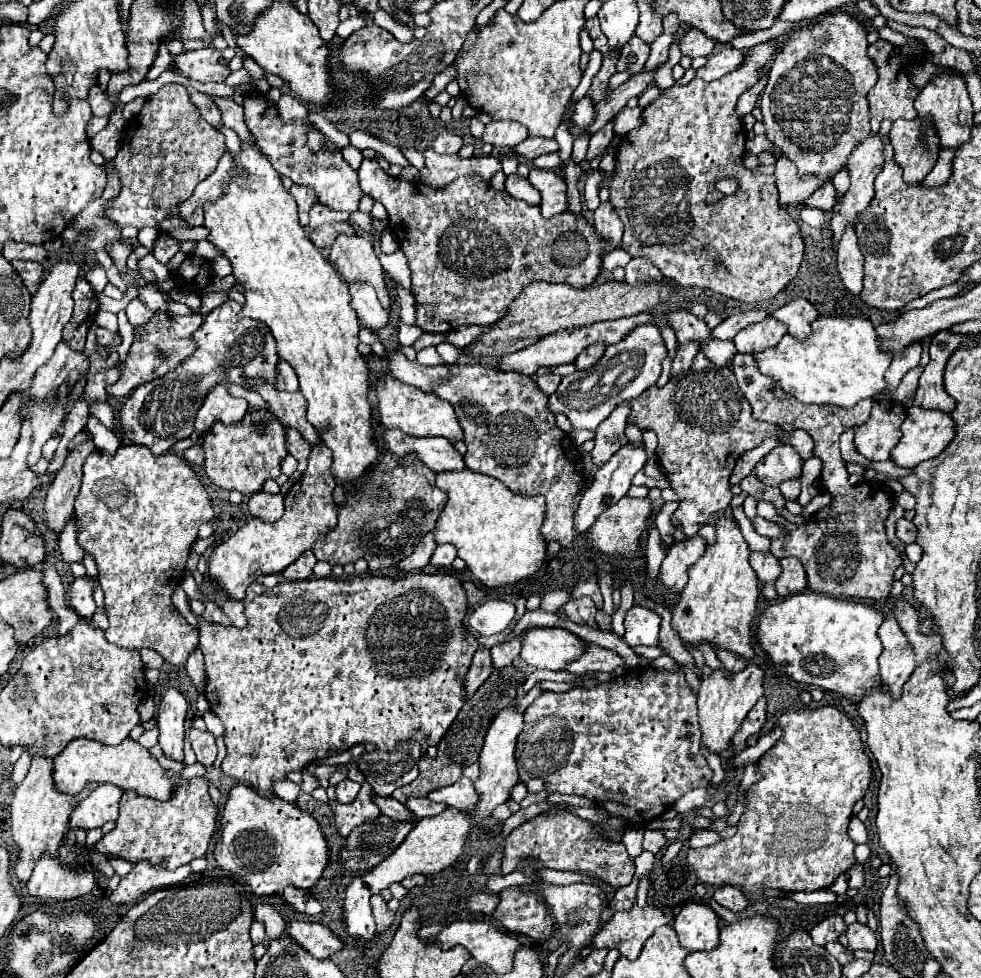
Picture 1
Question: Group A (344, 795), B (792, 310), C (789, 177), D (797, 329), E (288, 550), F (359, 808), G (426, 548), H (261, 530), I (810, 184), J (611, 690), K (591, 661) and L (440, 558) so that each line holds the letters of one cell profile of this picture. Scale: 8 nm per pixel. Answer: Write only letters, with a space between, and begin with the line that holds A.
A
B D
C I
E H
F
G
J
K
L

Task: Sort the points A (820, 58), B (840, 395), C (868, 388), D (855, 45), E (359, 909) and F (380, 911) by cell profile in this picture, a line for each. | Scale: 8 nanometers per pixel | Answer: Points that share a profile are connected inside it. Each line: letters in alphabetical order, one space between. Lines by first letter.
A D
B C
E
F

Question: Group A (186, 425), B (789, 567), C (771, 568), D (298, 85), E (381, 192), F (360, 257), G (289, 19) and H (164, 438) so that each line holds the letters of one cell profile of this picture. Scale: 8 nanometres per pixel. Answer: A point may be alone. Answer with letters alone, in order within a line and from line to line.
A H
B
C
D G
E
F

